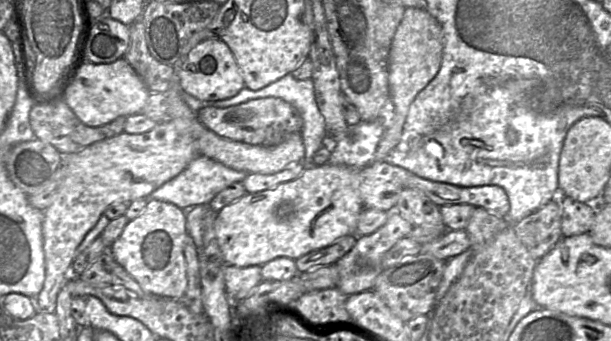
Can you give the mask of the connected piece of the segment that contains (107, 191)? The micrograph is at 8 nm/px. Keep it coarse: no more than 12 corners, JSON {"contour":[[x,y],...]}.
{"contour":[[165,119],[63,156],[44,210],[54,313],[76,248],[111,204],[146,199],[198,155],[190,124]]}

